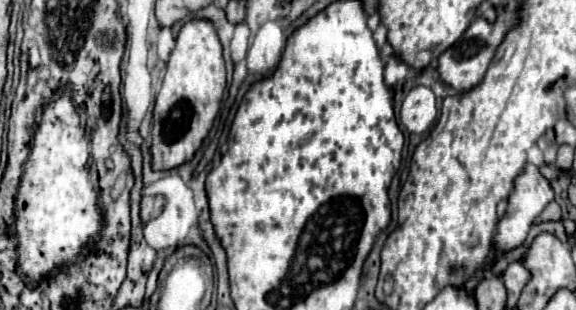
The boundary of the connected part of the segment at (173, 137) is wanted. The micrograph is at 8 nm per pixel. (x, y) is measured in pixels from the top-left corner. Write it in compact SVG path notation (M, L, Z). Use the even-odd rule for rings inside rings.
M193 19L183 25L177 45L167 61L167 71L153 109L151 167L153 171L175 169L193 159L203 139L209 135L219 113L225 91L225 63L219 37L211 21Z

